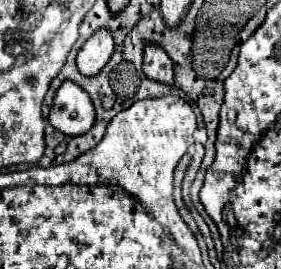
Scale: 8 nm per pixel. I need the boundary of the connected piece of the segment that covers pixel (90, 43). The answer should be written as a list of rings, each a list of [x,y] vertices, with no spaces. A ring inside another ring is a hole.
[[[104,27],[102,31],[96,31],[78,51],[78,57],[76,57],[78,71],[86,77],[96,75],[96,71],[100,71],[108,63],[112,53],[114,53],[114,37]]]

